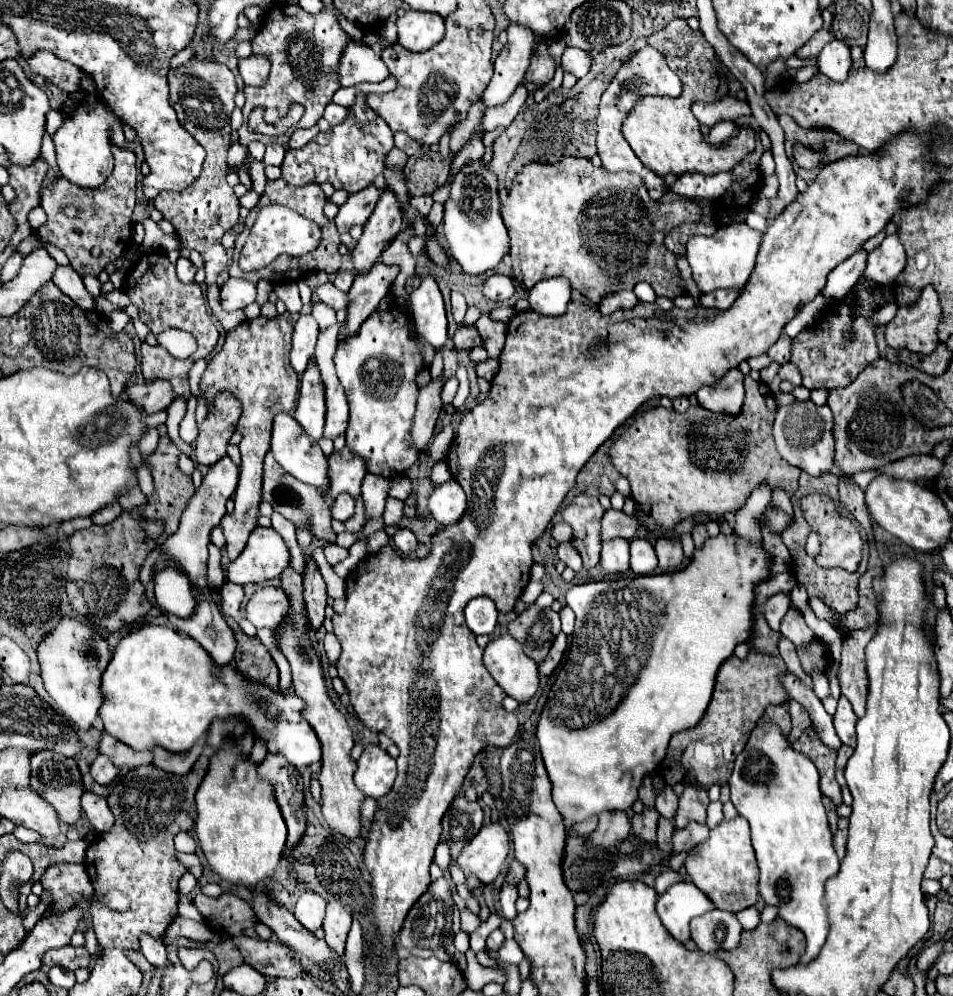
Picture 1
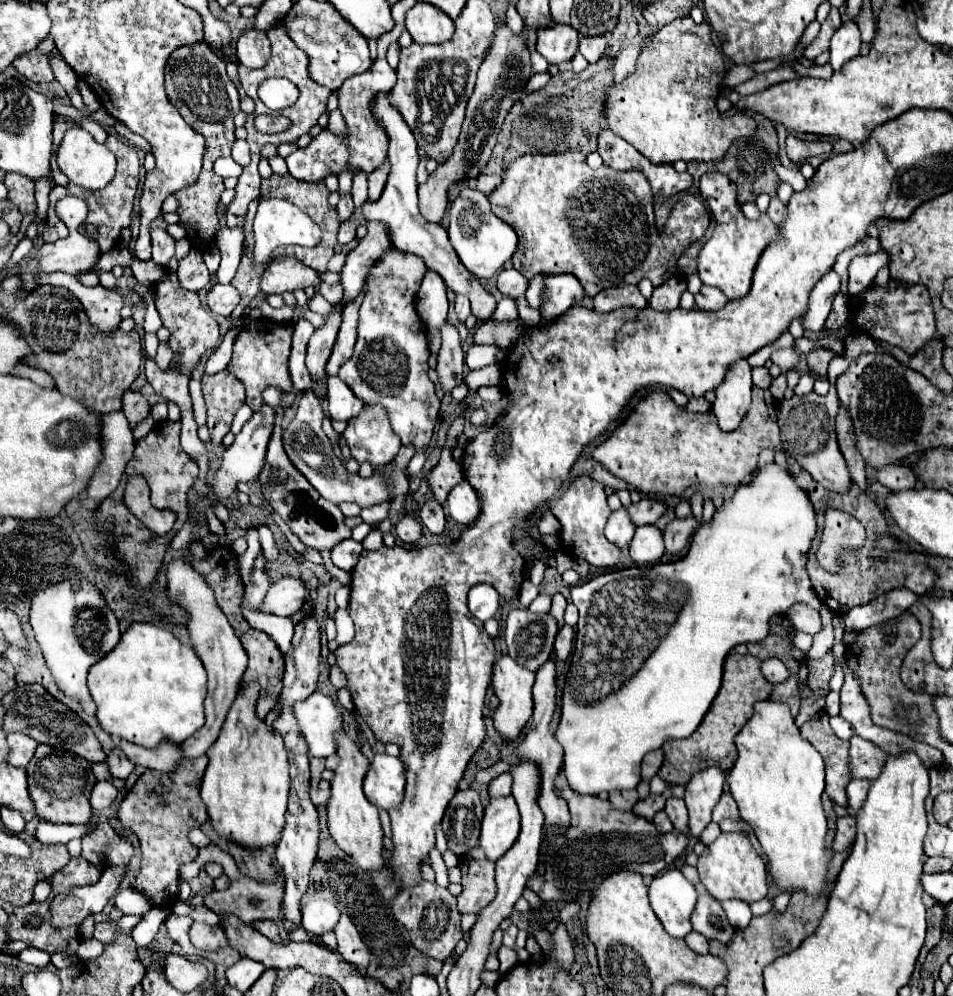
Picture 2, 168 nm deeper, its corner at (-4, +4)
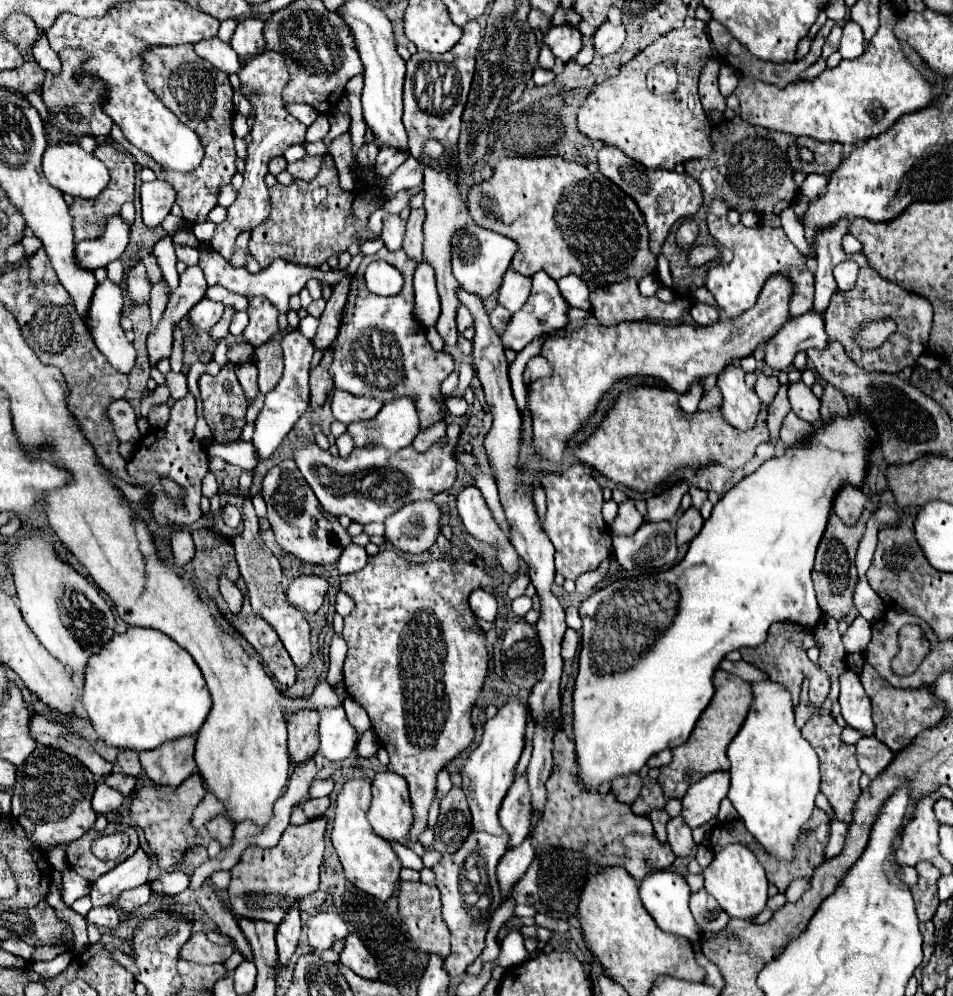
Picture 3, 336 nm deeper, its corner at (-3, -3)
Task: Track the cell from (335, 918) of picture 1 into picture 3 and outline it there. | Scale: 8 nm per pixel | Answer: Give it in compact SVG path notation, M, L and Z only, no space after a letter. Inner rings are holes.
M354 934L346 938L346 948L340 954L340 962L366 980L378 980L378 968L374 956Z

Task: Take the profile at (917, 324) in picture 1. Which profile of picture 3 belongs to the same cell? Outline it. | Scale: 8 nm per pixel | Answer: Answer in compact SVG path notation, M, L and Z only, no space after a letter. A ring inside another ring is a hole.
M864 266L858 272L856 286L848 292L834 292L830 298L830 304L824 314L824 328L830 340L836 340L844 346L850 360L868 370L868 372L900 372L906 366L914 366L918 356L928 348L928 334L932 328L932 306L924 296L906 292L898 284L892 284L888 280L882 280L878 272ZM882 318L894 318L898 324L896 332L888 336L886 342L882 342L874 350L860 350L854 342L852 334L860 324L866 324L870 320L882 320Z

